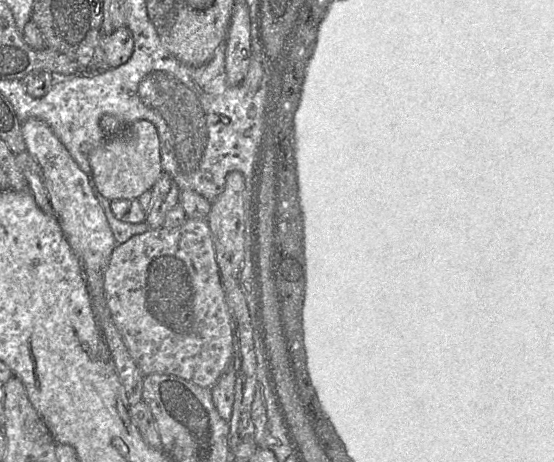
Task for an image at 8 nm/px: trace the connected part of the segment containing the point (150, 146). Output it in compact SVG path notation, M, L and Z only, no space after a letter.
M137 120L115 136L107 137L89 154L93 180L99 193L108 201L138 199L151 190L162 173L159 137L148 120Z

